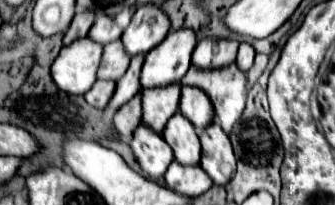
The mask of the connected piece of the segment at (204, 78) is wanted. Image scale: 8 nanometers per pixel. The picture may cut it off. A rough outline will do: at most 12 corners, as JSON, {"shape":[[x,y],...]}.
{"shape":[[191,65],[181,85],[207,93],[229,135],[245,109],[247,75]]}

